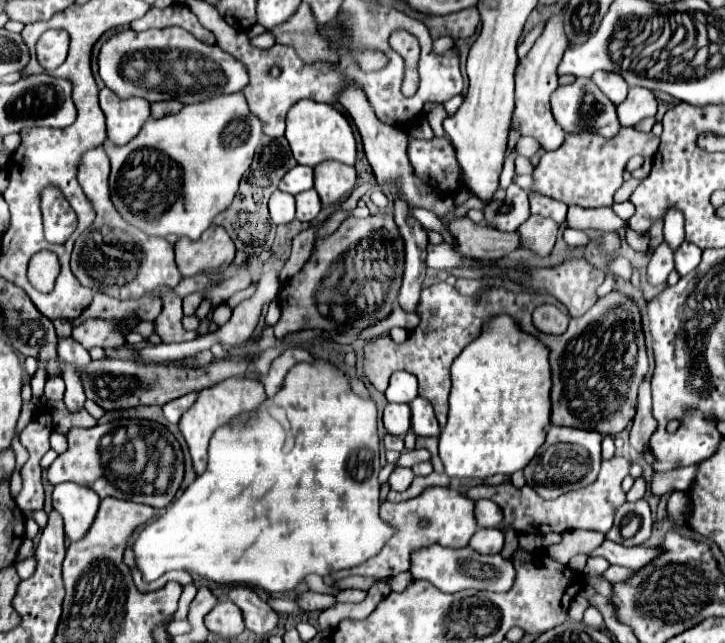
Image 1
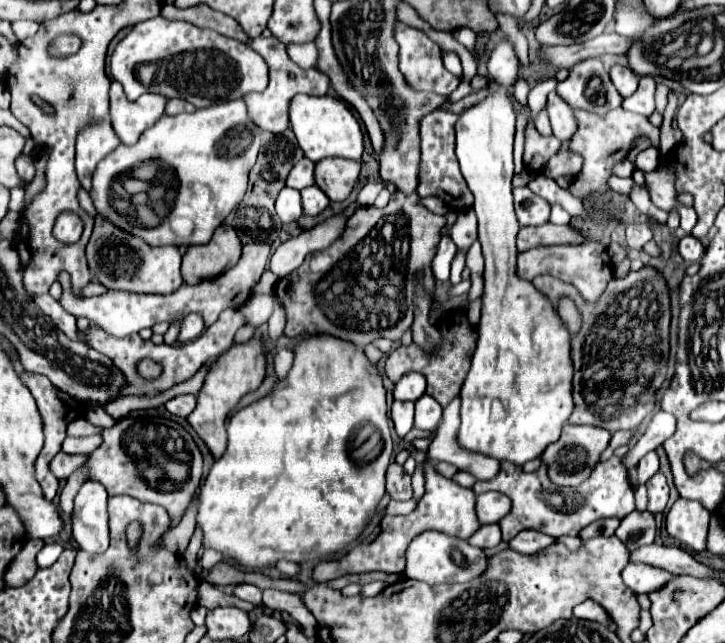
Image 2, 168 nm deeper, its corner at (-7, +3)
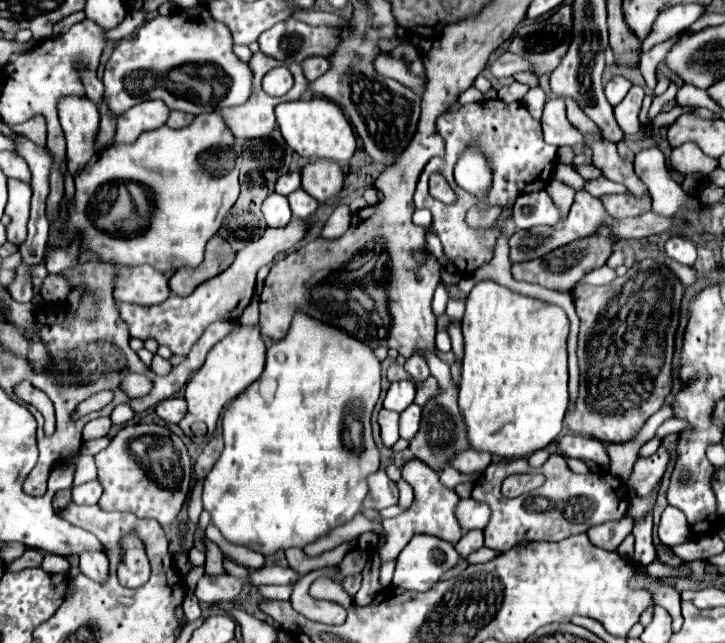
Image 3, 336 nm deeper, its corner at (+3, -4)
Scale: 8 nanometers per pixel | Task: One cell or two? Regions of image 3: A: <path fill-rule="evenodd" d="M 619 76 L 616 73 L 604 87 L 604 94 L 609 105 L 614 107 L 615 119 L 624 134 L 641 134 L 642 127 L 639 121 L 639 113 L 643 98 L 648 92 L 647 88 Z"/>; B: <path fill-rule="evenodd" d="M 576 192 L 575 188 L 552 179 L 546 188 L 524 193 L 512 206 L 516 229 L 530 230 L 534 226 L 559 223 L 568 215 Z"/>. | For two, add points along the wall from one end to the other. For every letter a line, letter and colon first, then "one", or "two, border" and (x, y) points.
A: two, border (634, 83), (622, 99), (613, 106)
B: two, border (545, 189), (548, 196), (558, 207), (562, 218)

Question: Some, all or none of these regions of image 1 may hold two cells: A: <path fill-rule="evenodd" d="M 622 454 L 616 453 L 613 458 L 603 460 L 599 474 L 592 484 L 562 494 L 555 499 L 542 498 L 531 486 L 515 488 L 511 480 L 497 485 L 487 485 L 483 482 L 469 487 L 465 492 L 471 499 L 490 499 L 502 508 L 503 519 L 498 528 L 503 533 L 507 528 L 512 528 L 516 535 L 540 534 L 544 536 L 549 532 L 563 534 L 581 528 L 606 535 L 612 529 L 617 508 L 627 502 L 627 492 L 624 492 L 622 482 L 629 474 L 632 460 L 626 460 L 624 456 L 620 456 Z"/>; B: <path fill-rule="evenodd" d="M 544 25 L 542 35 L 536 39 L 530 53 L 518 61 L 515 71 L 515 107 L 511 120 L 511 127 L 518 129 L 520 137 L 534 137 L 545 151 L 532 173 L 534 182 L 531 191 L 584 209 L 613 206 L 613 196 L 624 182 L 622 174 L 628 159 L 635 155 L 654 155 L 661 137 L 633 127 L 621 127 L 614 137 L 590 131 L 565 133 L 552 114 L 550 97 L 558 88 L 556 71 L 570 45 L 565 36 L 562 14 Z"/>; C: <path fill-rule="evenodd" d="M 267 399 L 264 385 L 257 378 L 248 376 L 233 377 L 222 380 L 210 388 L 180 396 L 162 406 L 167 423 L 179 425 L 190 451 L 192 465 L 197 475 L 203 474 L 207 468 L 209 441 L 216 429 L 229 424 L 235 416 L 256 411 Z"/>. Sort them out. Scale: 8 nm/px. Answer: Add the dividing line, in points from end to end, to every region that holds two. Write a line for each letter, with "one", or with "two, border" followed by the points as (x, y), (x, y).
A: one
B: two, border (565, 133), (564, 139), (558, 147), (545, 151)
C: two, border (197, 392), (193, 403), (179, 418), (179, 424)

